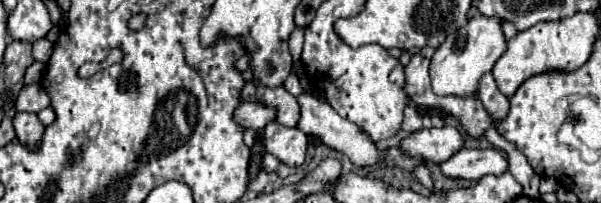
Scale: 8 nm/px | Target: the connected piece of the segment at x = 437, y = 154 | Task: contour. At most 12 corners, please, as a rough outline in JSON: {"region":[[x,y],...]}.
{"region":[[450,125],[420,129],[400,143],[414,159],[448,161],[464,147]]}

